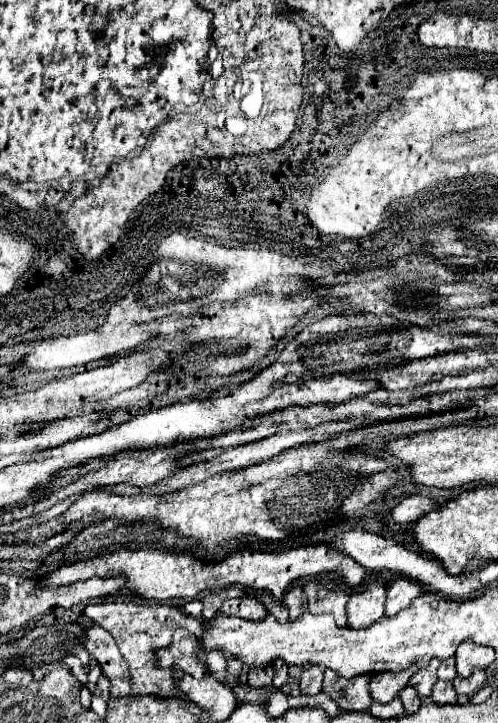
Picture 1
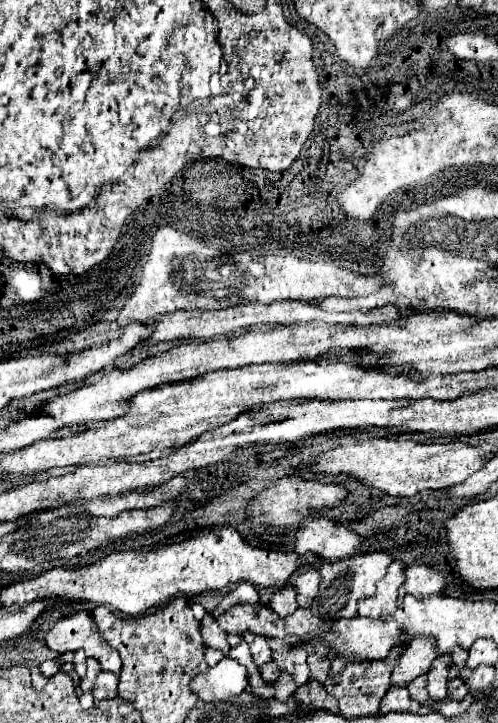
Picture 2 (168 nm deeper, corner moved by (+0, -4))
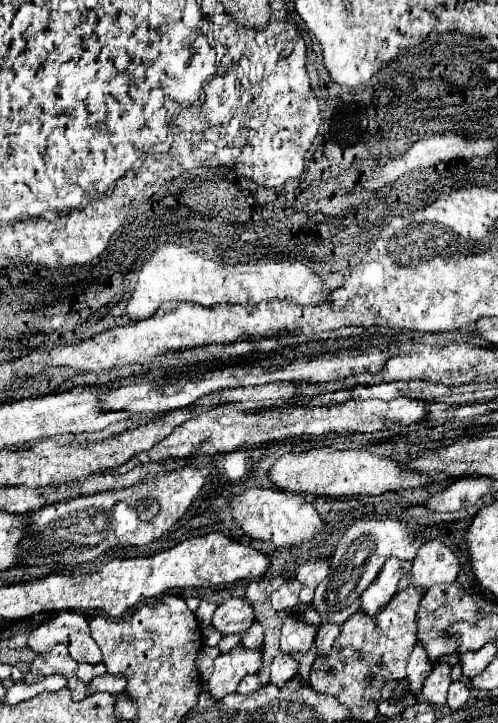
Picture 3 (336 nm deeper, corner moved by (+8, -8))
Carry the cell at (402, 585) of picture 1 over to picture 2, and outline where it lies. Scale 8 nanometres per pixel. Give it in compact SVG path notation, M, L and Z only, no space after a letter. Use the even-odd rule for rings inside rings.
M412 564L406 568L406 580L398 590L398 604L402 604L406 594L412 594L414 598L434 596L444 588L444 584L446 580L438 570L424 564Z

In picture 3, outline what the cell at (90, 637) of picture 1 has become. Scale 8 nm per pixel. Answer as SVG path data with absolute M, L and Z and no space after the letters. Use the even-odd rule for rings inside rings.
M60 612L44 620L28 636L28 646L36 652L48 652L54 644L64 644L76 662L102 662L102 652L90 636L88 618L78 612Z

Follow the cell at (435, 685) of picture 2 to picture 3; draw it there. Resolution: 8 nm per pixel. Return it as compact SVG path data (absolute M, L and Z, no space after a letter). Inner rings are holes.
M438 662L436 668L432 670L432 674L424 680L422 696L426 698L426 702L430 702L434 706L442 706L446 702L446 694L448 694L450 684L452 684L450 666L444 662Z

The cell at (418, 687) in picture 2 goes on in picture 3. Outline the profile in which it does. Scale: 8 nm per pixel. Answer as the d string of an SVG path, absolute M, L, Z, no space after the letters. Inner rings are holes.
M416 642L416 648L408 660L408 676L406 676L410 680L410 688L412 688L414 696L420 696L420 688L422 688L424 680L428 678L428 674L432 672L434 666L436 666L436 662L430 660L424 646Z

